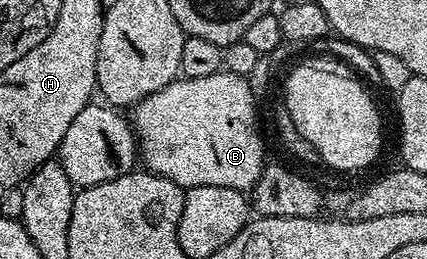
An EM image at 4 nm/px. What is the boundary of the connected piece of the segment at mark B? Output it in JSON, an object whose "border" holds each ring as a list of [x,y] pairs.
{"border":[[[226,70],[205,78],[177,78],[169,86],[149,94],[134,105],[133,135],[137,152],[146,171],[169,178],[186,190],[197,186],[225,186],[240,190],[254,189],[265,167],[259,120],[255,117],[257,101],[250,93],[247,77]]]}

